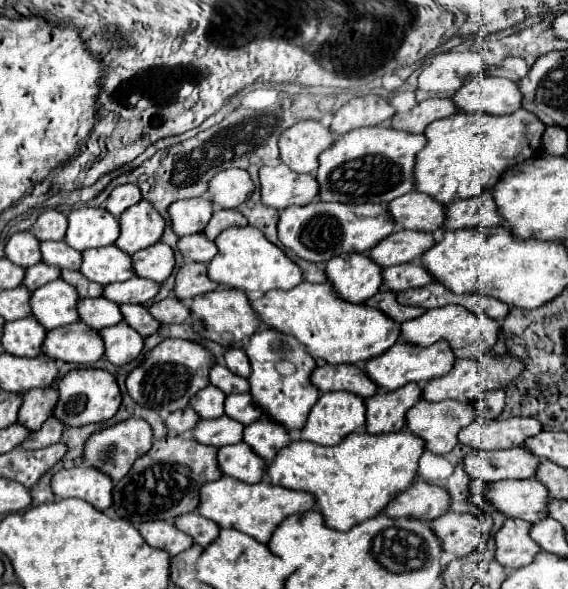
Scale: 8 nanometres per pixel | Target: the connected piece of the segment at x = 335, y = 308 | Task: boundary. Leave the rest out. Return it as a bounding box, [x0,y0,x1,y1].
[251,281,401,365]

